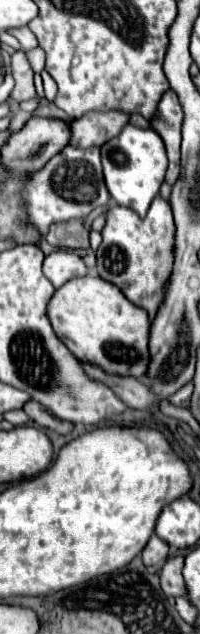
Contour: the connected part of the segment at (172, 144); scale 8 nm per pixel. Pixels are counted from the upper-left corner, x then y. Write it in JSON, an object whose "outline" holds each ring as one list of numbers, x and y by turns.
{"outline":[[166,90,162,94,158,116,152,120,152,128,162,136,168,152,168,172,166,182,174,186,174,182,180,176,180,126,182,126,182,108,178,104,178,96,174,96,172,90]]}

